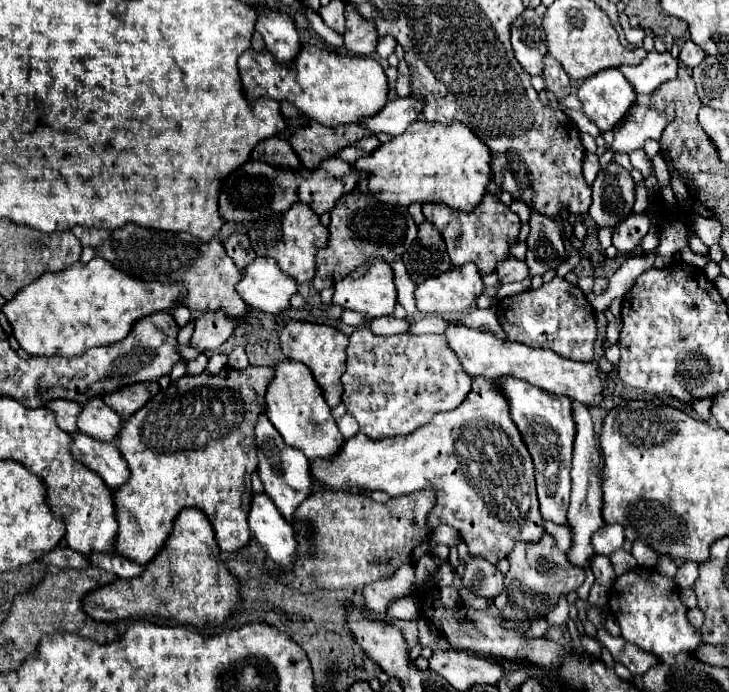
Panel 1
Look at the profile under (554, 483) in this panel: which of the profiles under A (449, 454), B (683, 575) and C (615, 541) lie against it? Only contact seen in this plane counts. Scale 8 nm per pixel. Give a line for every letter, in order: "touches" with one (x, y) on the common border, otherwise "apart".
A: touches (524, 444)
B: apart
C: apart

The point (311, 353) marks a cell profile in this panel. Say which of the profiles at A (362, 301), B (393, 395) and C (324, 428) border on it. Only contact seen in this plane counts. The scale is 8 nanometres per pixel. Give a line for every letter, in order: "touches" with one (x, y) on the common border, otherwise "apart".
A: apart
B: touches (344, 371)
C: touches (313, 377)

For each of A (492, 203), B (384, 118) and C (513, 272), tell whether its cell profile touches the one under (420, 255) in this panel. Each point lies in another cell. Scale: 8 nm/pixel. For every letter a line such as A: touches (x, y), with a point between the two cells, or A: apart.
A: touches (442, 238)
B: apart
C: apart

